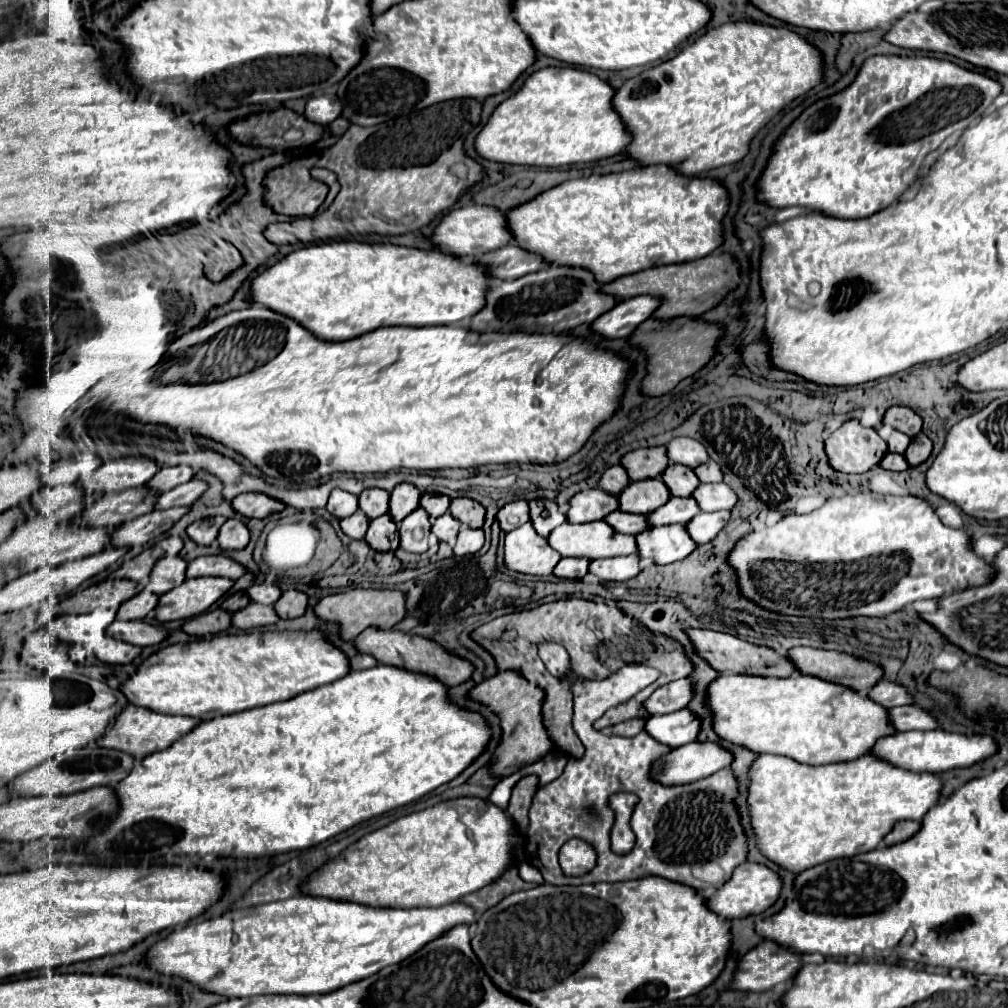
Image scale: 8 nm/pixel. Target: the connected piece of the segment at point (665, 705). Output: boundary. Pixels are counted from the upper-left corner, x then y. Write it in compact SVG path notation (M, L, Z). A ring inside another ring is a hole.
M681 678L675 680L659 690L655 690L651 694L651 698L647 700L645 708L647 712L651 712L651 716L655 714L669 714L675 710L685 708L695 696L695 684L691 678Z

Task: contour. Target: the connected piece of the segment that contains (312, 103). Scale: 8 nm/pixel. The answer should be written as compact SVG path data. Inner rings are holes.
M323 94L323 96L311 96L307 100L305 118L315 124L331 124L335 118L339 118L343 112L343 102L335 94Z

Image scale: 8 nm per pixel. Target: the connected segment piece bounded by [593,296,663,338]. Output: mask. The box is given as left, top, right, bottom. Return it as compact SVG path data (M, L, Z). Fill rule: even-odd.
M659 296L627 298L611 312L605 312L593 324L593 330L603 334L605 338L627 338L635 332L639 324L649 320L659 310L661 302L663 300L659 300Z

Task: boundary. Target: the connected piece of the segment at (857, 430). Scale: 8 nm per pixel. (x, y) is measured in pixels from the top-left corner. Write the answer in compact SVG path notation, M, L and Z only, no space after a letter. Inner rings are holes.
M849 420L825 442L829 464L845 474L863 474L877 466L887 454L885 440L873 430Z

